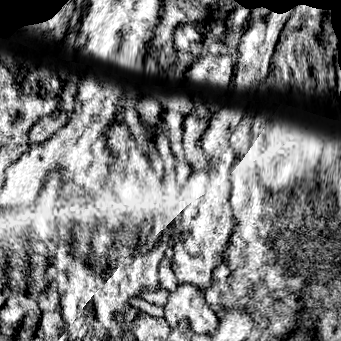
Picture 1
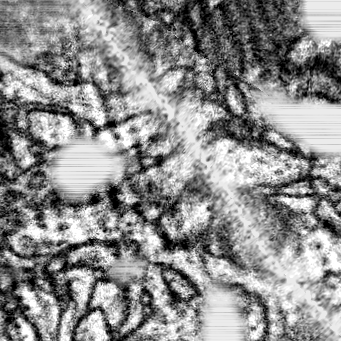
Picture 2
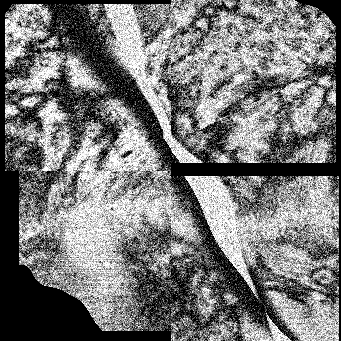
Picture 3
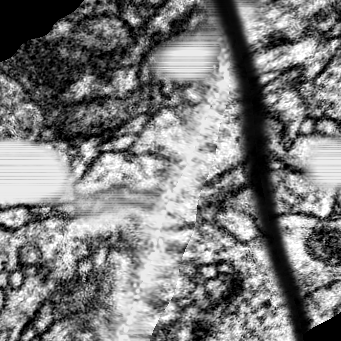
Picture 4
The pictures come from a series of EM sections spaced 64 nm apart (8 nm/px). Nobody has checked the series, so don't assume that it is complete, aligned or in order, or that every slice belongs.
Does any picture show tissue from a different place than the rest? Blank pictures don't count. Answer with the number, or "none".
none

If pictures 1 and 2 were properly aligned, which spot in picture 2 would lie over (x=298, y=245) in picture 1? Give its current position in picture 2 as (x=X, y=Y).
(x=242, y=48)

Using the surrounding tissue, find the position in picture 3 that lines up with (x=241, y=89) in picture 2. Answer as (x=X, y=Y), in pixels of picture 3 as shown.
(x=53, y=179)

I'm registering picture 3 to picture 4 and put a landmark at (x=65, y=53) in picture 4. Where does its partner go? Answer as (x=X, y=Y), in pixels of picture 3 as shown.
(x=136, y=313)

